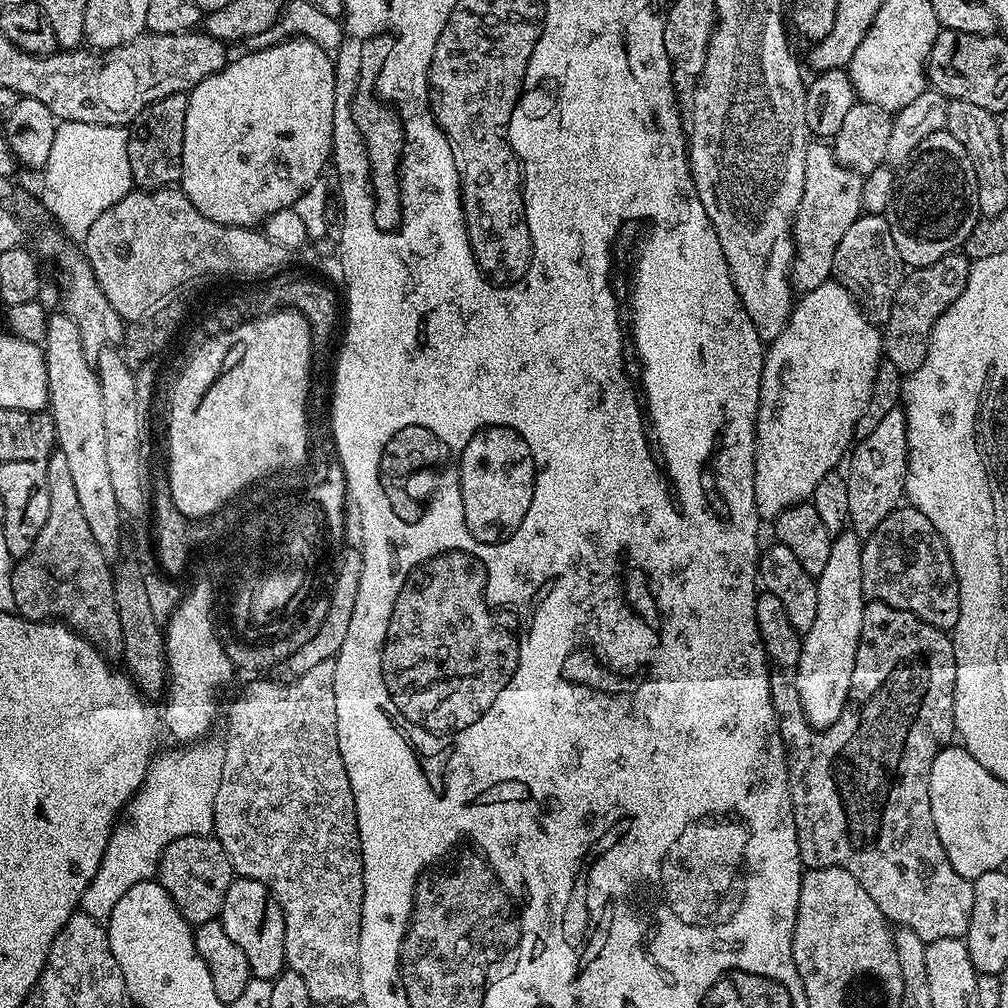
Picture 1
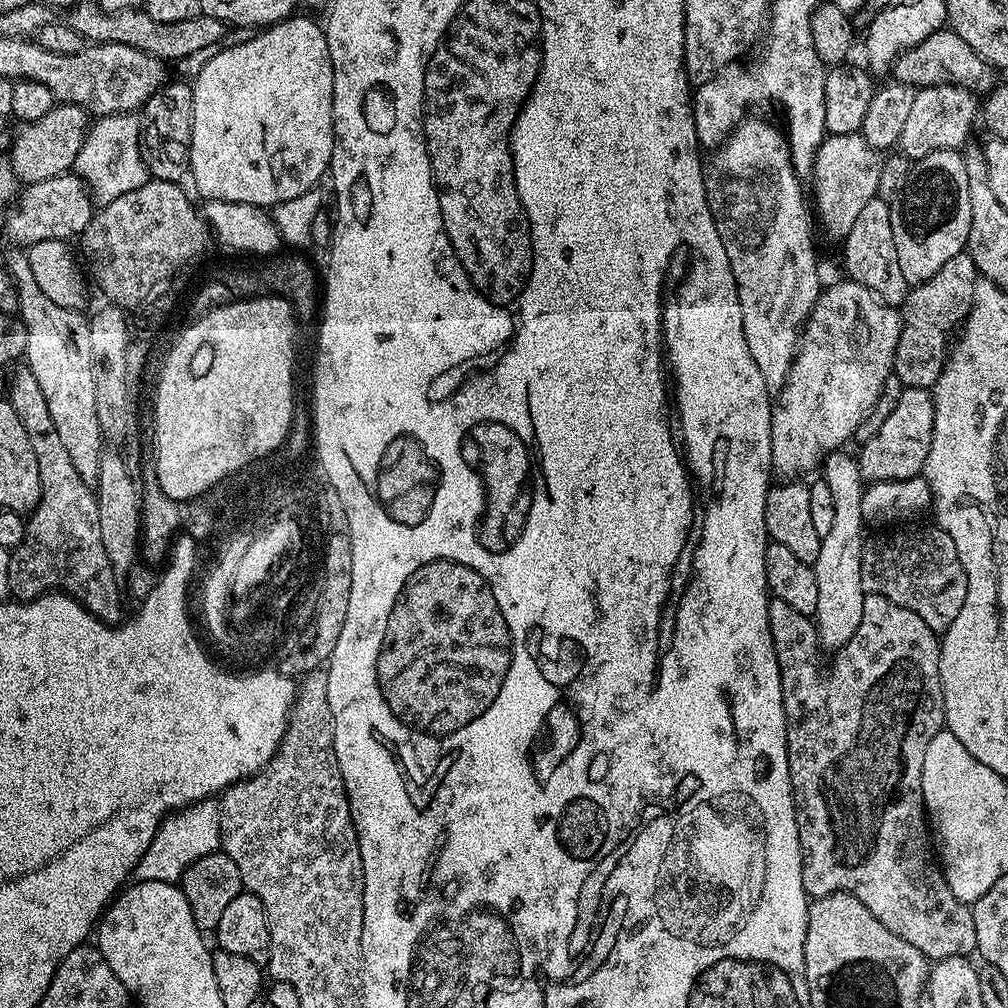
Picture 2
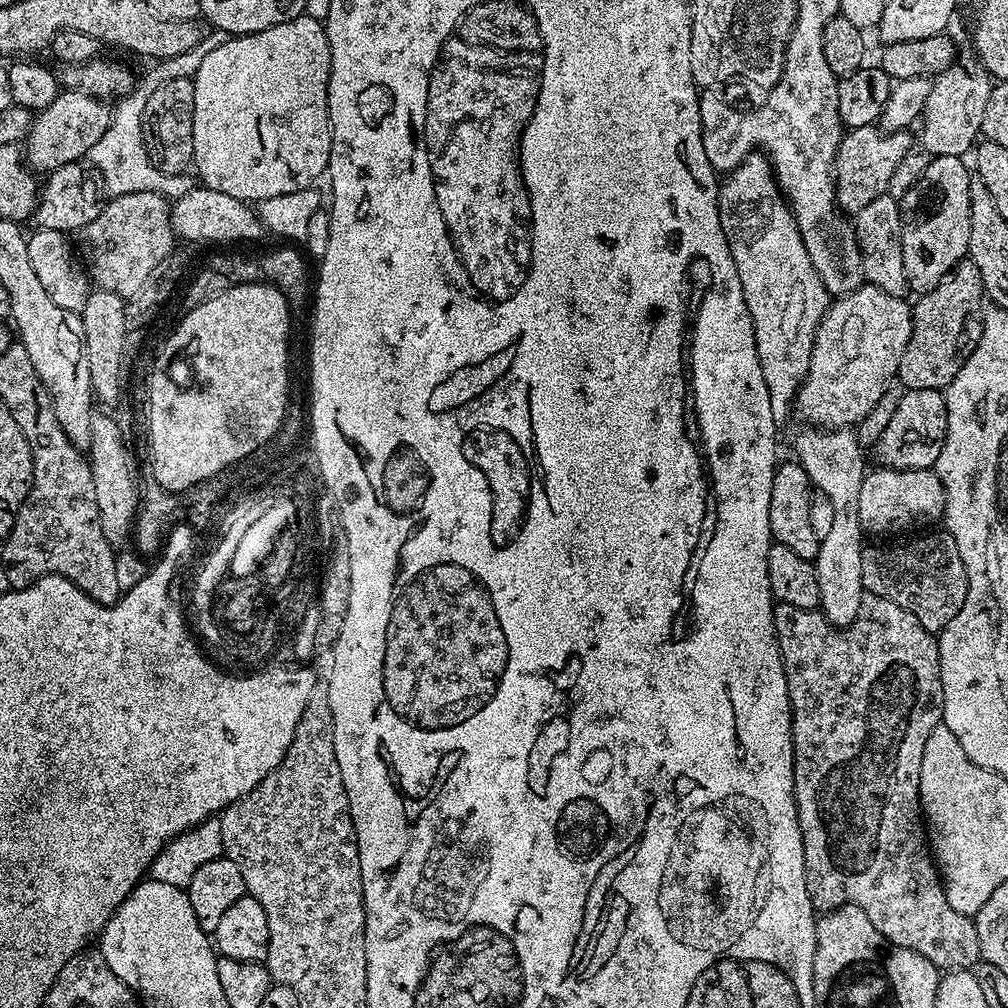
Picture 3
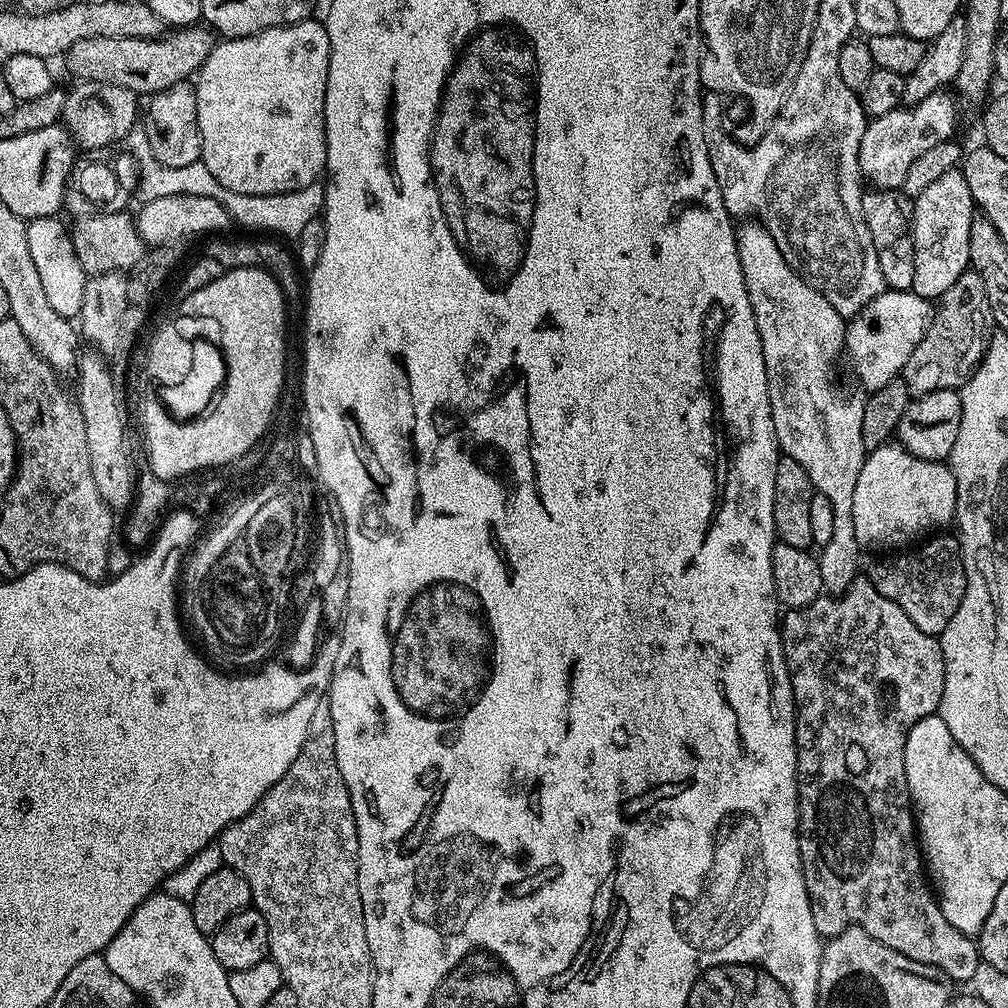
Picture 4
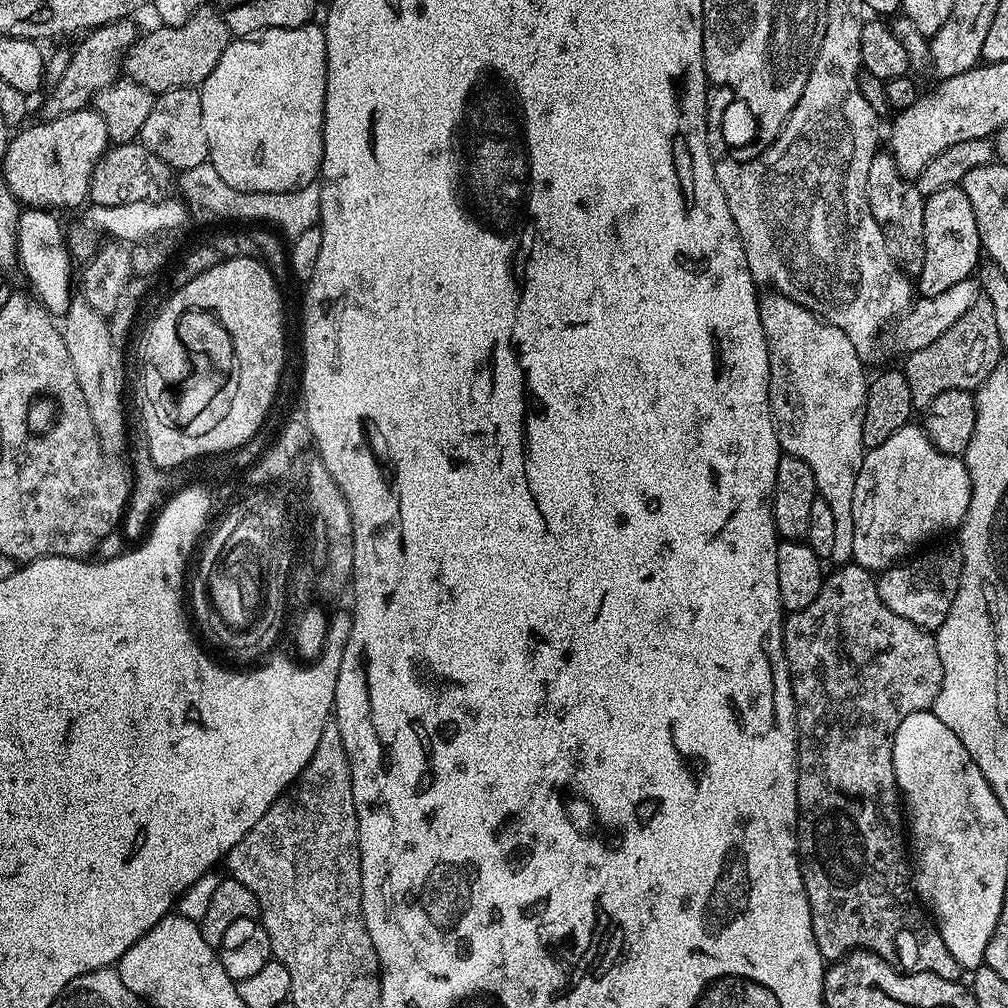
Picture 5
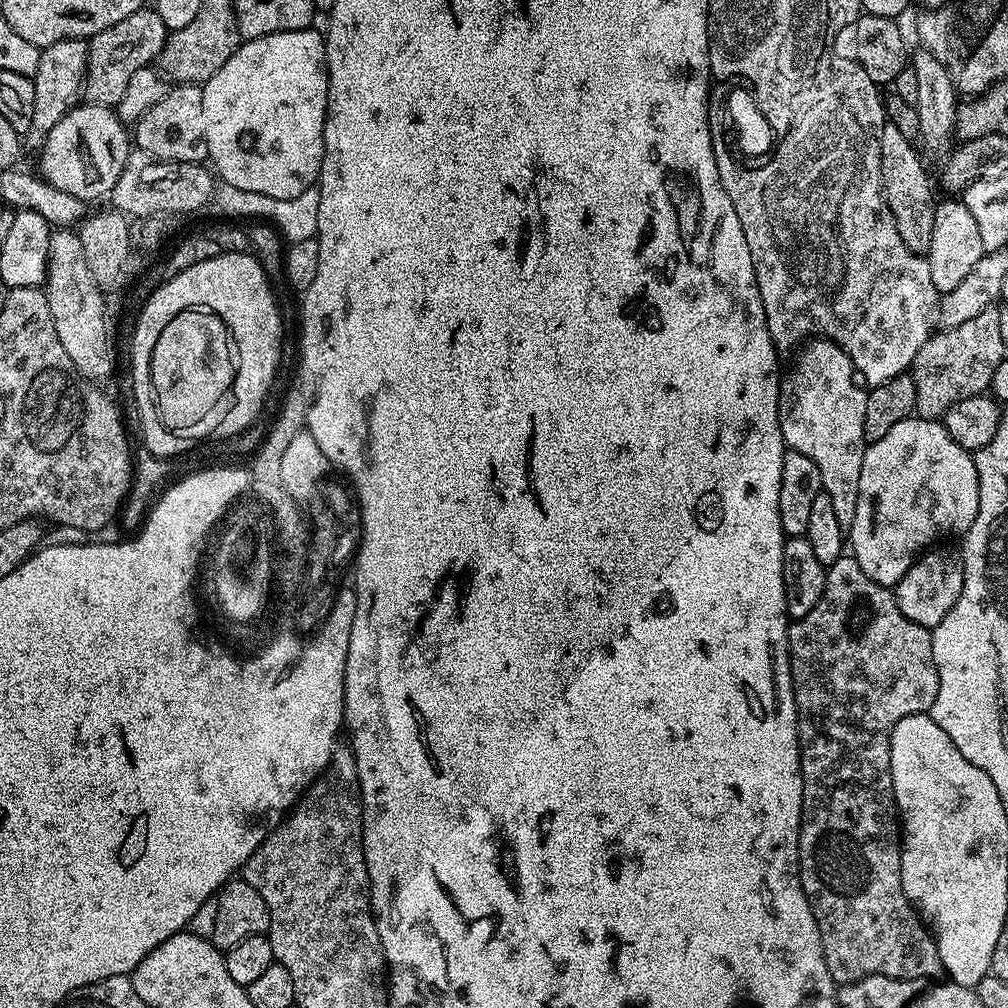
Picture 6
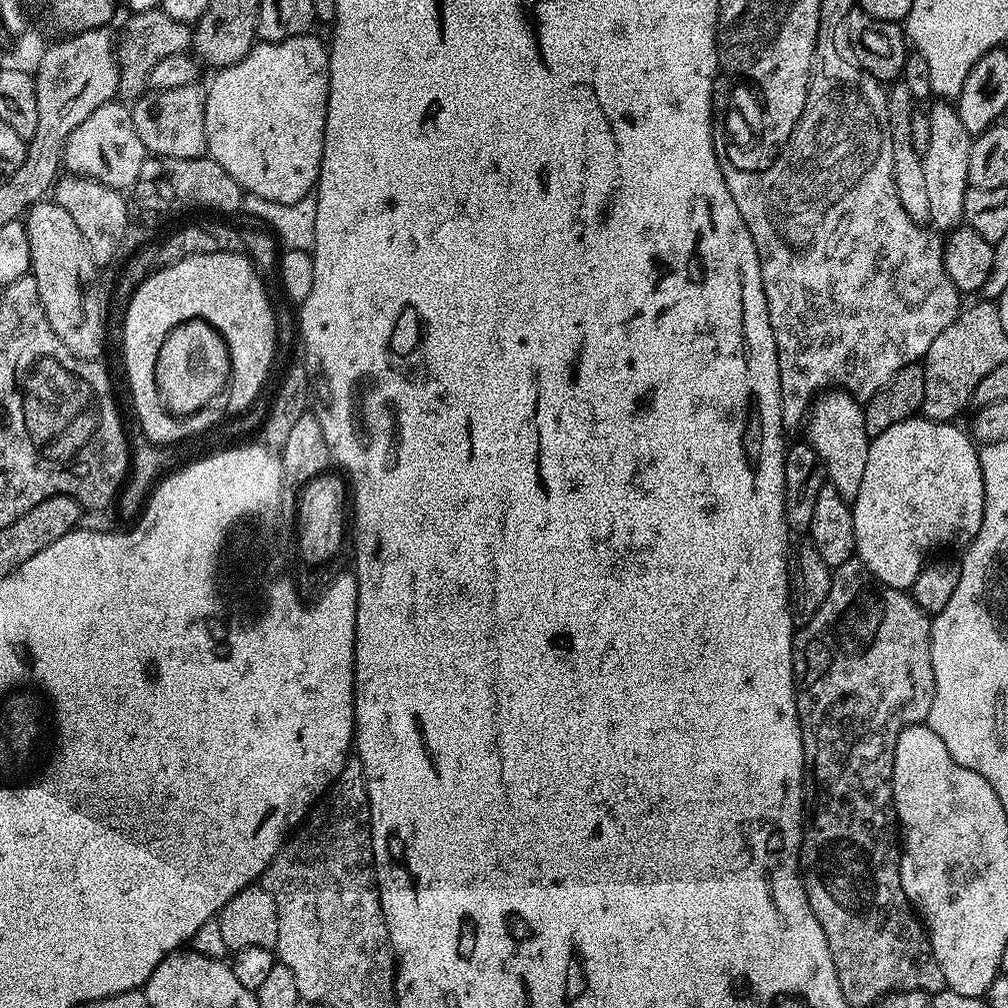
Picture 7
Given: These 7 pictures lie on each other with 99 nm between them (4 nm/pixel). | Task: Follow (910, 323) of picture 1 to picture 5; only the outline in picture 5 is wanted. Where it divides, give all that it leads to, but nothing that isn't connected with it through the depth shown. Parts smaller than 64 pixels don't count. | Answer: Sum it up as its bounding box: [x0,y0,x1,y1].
[902,295,1002,410]

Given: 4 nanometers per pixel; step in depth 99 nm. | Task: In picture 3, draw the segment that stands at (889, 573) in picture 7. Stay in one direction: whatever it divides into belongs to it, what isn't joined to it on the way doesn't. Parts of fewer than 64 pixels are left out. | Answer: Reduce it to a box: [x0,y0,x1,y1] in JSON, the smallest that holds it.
[858,466,946,534]

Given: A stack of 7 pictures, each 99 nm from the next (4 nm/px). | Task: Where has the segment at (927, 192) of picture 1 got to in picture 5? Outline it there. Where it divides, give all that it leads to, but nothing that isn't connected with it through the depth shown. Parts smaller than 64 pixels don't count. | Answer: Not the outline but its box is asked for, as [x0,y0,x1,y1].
[918,184,982,297]

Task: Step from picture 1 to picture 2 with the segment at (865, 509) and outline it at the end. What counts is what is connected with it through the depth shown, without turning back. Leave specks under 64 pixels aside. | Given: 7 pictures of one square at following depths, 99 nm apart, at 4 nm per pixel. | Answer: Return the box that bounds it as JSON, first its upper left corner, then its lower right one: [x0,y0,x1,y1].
[858,388,933,481]

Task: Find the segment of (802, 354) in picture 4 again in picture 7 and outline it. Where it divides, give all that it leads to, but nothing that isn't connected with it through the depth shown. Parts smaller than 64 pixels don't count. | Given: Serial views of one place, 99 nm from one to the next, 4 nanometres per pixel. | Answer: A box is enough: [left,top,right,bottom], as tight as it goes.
[807,390,870,500]

